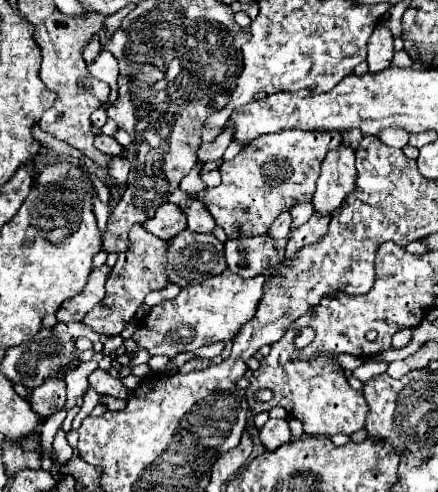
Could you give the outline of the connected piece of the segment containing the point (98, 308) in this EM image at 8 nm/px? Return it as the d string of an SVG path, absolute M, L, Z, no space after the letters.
M152 238L152 244L130 244L128 250L118 254L118 262L112 268L108 280L106 280L106 296L102 302L98 302L84 318L82 322L90 328L94 328L100 334L116 336L120 334L128 322L134 320L138 306L144 302L144 296L154 290L162 290L168 286L166 280L166 244L160 238Z

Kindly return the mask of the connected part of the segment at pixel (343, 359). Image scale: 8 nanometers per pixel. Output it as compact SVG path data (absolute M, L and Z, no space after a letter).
M340 354L338 356L338 363L343 370L353 371L363 363L363 358L352 356L349 354Z

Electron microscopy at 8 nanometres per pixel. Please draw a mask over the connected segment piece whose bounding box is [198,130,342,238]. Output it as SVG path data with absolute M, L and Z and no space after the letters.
M286 130L252 140L236 158L224 162L218 170L222 184L206 188L198 194L198 200L216 218L228 238L248 238L266 234L272 220L286 210L292 210L298 202L310 202L314 194L314 182L318 180L320 164L324 156L342 144L338 132L298 132Z

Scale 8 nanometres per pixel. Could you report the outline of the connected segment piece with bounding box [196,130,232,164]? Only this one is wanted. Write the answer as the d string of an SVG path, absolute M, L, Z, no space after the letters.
M224 130L210 144L200 144L200 148L196 152L196 164L206 164L206 162L222 158L222 154L230 146L230 142L232 142L232 130Z

